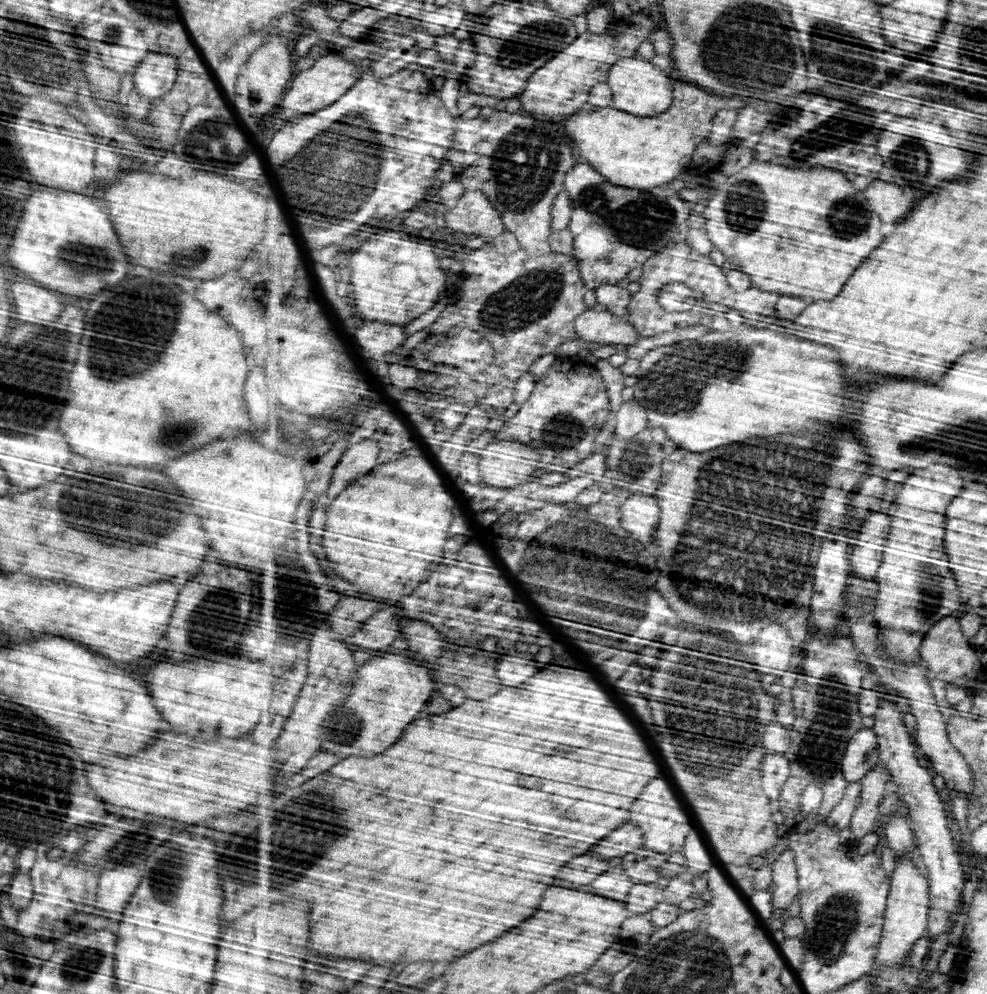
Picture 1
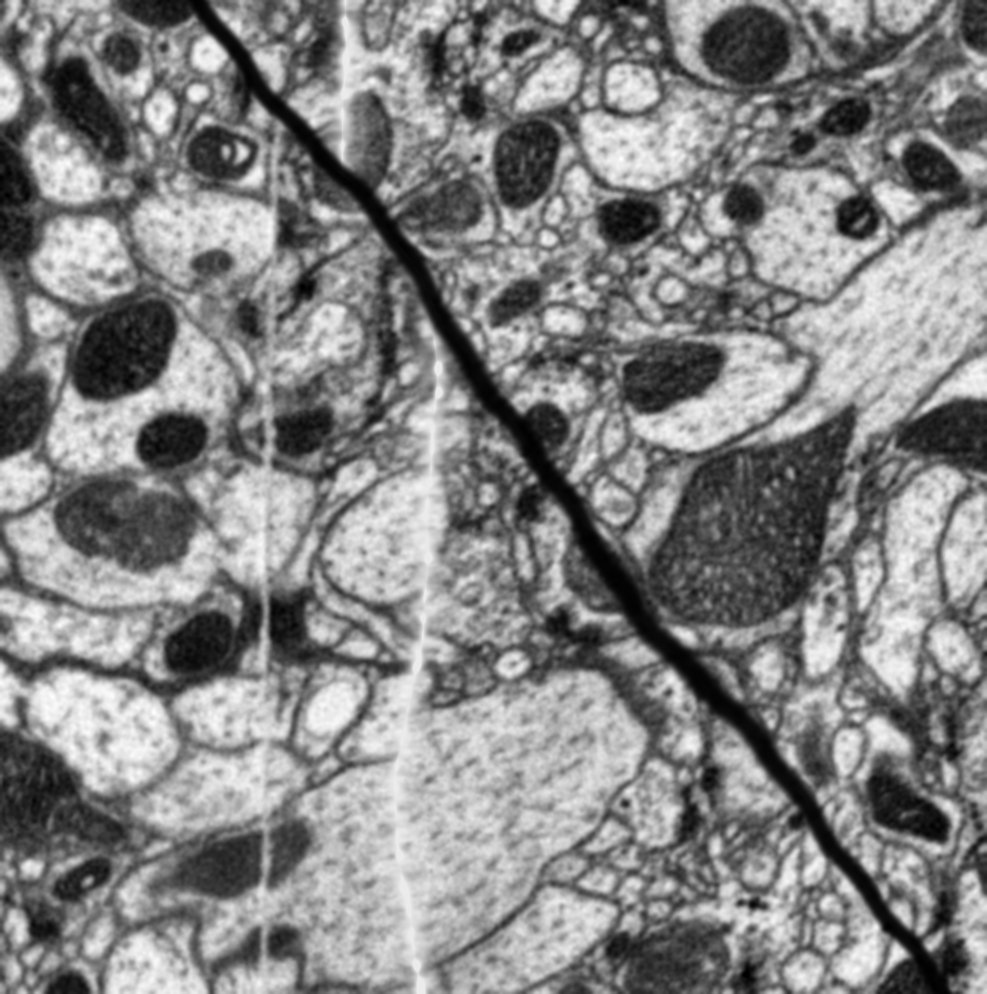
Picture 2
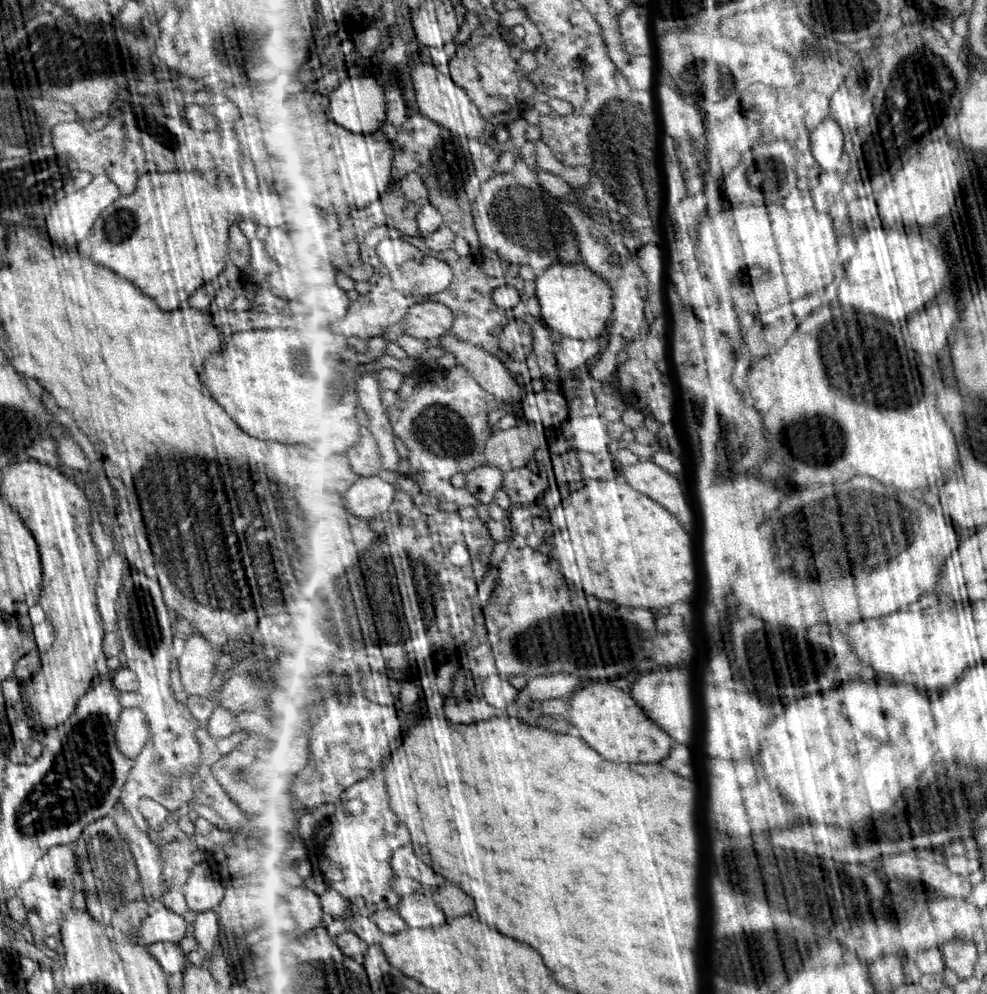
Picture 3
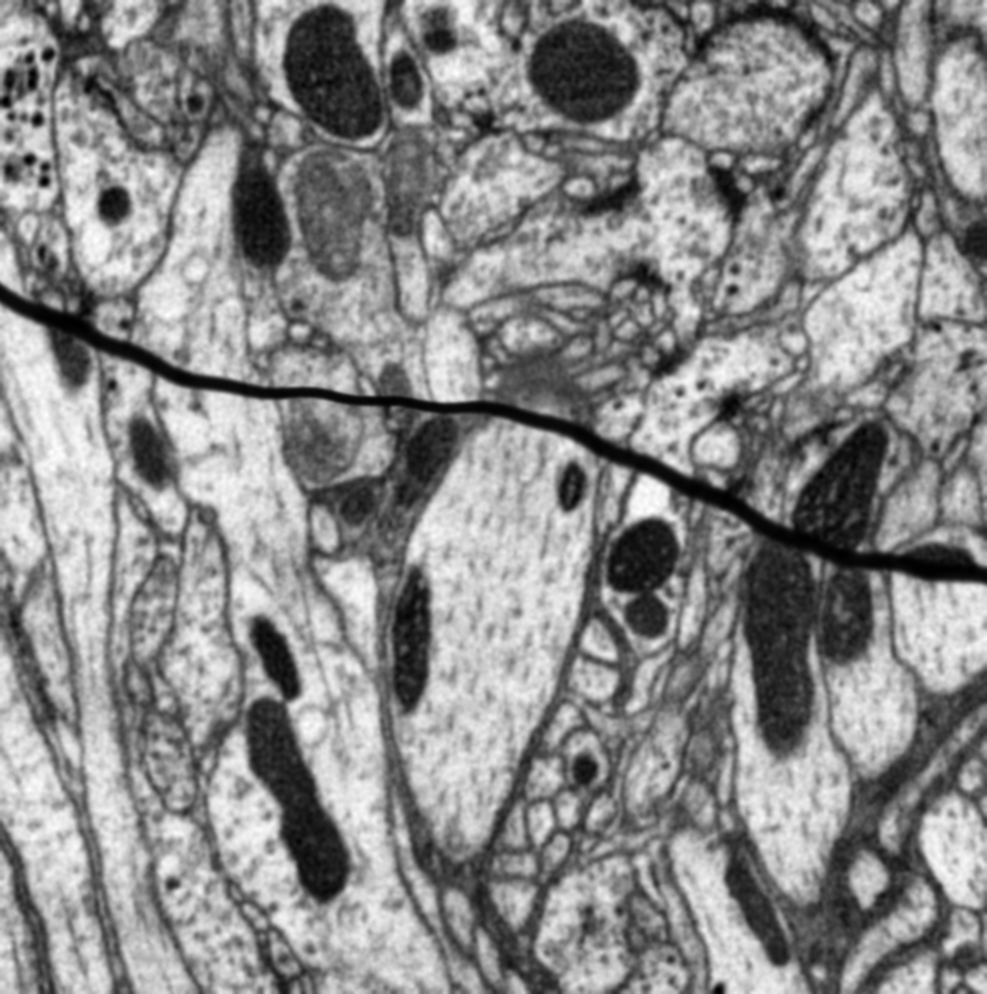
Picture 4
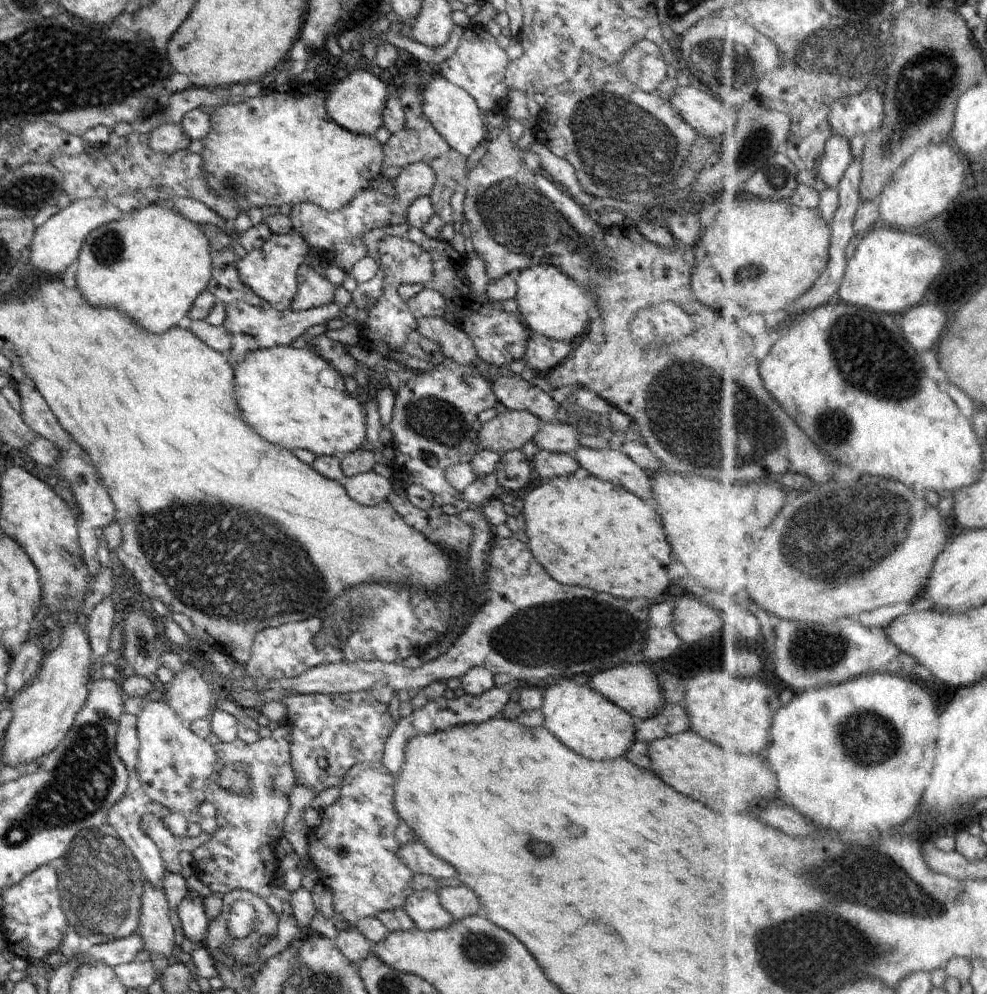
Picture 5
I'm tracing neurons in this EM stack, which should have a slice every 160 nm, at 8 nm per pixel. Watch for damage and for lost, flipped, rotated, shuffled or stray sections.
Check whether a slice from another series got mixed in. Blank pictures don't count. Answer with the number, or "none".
4

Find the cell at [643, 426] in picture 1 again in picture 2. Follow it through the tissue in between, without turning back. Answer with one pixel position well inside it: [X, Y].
[617, 436]

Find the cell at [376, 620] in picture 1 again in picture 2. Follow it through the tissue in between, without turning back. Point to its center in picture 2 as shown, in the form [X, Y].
[359, 645]

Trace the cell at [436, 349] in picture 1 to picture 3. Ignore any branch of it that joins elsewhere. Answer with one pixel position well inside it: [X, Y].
[513, 341]

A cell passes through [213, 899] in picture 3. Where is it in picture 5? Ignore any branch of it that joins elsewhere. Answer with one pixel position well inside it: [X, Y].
[193, 921]

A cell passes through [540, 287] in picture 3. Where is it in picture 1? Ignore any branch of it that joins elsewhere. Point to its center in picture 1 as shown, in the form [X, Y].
[397, 279]

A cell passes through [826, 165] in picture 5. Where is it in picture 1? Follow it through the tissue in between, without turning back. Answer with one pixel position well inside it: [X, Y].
[155, 74]

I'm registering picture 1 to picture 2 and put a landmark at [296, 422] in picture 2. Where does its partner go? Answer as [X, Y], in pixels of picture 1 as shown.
[300, 411]

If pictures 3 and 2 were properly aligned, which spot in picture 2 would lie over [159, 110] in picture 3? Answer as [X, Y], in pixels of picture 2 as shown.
[827, 113]

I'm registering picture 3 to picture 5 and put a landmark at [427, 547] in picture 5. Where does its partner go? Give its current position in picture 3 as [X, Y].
[439, 555]

